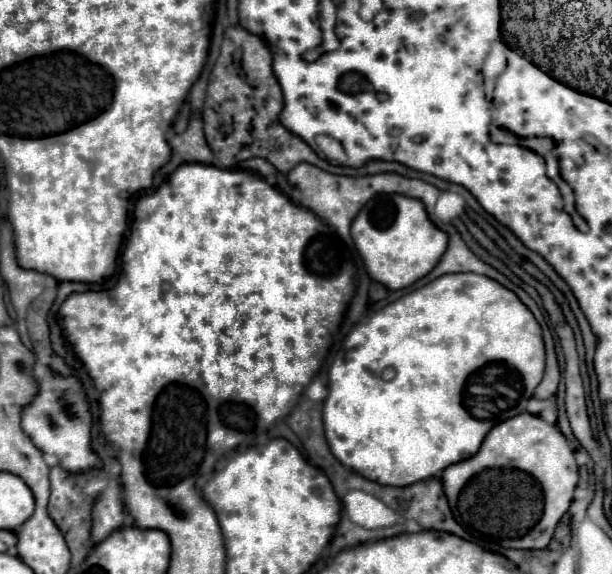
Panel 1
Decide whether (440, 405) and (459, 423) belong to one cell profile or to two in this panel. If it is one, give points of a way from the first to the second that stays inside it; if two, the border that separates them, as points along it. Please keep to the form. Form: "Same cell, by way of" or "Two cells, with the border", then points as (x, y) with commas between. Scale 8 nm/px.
Same cell, by way of (453, 411)

